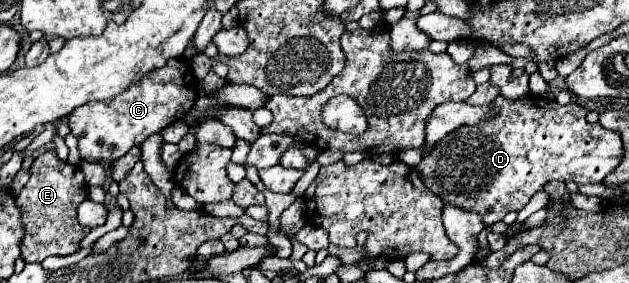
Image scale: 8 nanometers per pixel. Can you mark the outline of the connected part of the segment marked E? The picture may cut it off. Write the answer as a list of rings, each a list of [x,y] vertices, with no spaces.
[[[46,150],[32,162],[30,180],[16,198],[18,210],[22,210],[22,228],[26,232],[20,244],[24,262],[42,262],[46,256],[66,256],[78,250],[88,228],[80,226],[76,208],[86,196],[82,170],[70,162],[62,162],[54,150]]]

